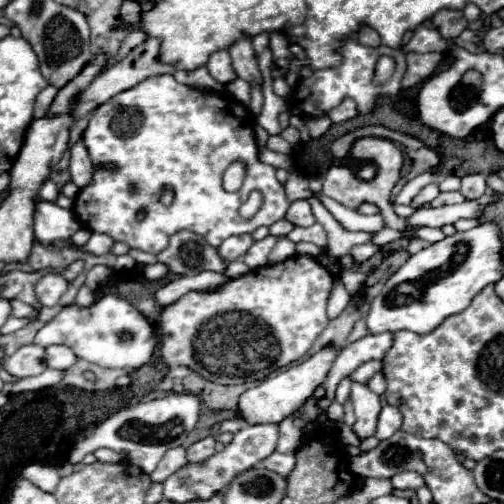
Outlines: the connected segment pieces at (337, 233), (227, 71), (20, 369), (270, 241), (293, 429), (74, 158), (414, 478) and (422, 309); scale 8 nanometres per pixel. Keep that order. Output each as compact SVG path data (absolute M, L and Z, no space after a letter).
M313 198L313 212L315 212L315 218L317 222L325 228L327 232L327 238L329 238L329 250L331 254L335 256L345 256L349 254L349 250L357 244L365 244L371 240L373 234L367 234L367 232L351 232L347 228L343 228L335 218L333 214L317 200Z
M215 52L215 54L211 54L207 70L221 84L227 84L227 82L237 78L237 74L233 70L233 64L231 64L231 58L229 58L229 52Z
M31 344L19 348L13 356L7 358L5 370L15 376L15 378L27 378L27 376L37 376L47 370L47 360L45 360L45 348Z
M267 236L267 238L255 242L255 244L249 248L247 256L241 256L241 260L243 260L251 270L261 268L261 266L267 266L267 256L269 256L271 248L275 246L275 242L277 242L275 236Z
M285 418L279 428L279 452L297 452L297 448L303 442L303 432L293 424L291 418Z
M83 136L71 146L71 160L69 160L69 172L71 172L71 180L83 188L83 184L87 184L87 180L91 180L91 160L87 154L87 148L83 144Z
M401 472L391 478L391 484L395 490L415 490L423 486L423 476L419 472Z
M493 222L481 224L469 232L457 232L423 248L381 286L365 316L367 328L371 334L397 330L429 334L447 316L463 312L487 284L501 280L501 248L503 242Z

